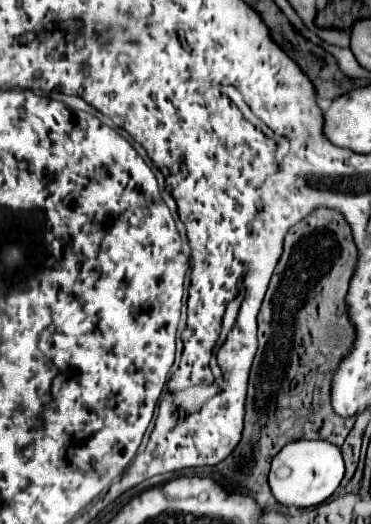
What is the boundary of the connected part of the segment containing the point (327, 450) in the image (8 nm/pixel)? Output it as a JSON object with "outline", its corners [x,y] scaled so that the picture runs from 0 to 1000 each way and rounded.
{"outline":[[[784,842],[730,880],[725,929],[736,948],[774,968],[849,968],[887,952],[925,914],[930,891],[914,853],[881,842]]]}

